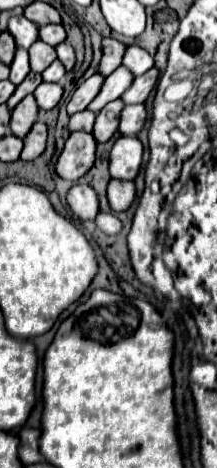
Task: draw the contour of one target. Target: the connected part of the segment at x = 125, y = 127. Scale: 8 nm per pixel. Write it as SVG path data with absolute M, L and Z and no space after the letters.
M127 105L121 113L121 123L119 123L119 133L121 135L137 135L149 121L147 107L141 105Z

